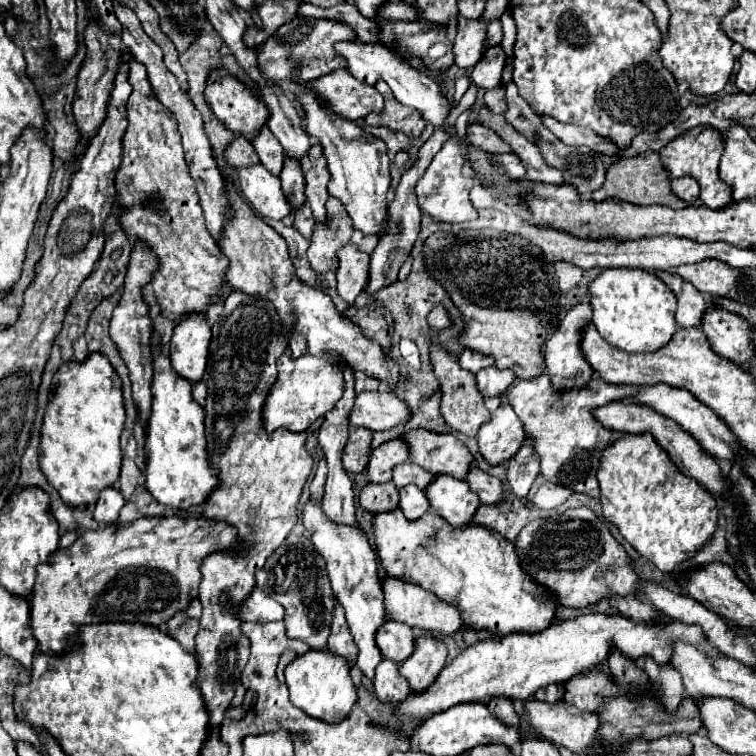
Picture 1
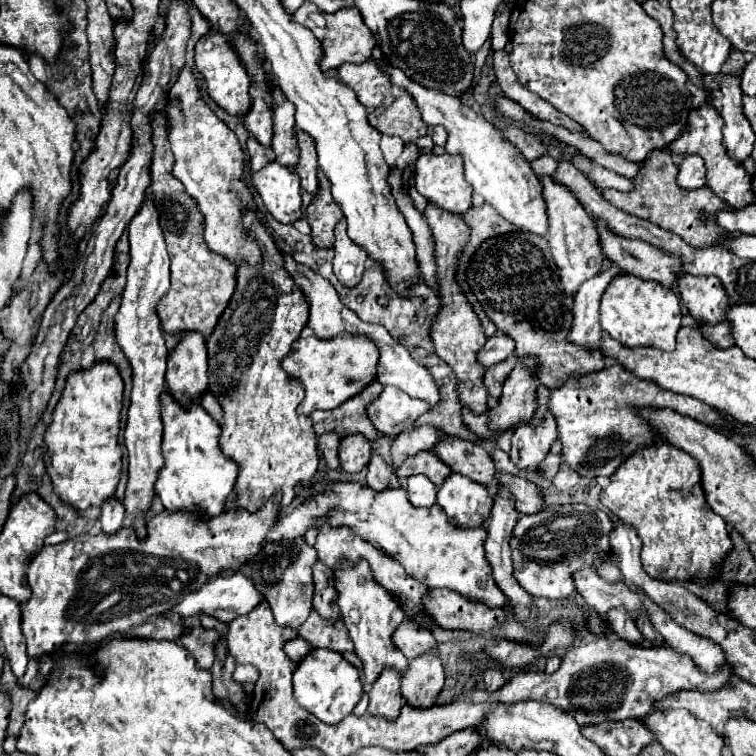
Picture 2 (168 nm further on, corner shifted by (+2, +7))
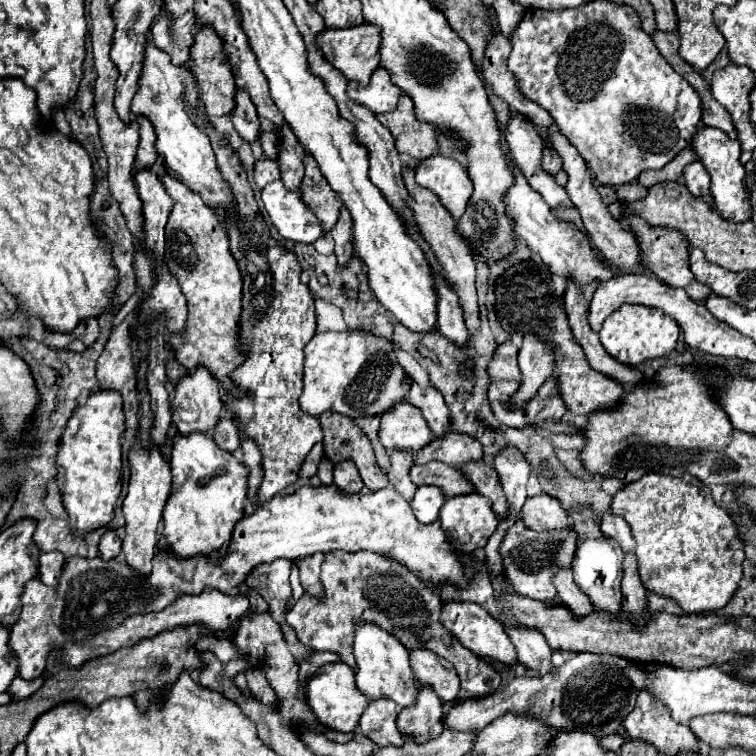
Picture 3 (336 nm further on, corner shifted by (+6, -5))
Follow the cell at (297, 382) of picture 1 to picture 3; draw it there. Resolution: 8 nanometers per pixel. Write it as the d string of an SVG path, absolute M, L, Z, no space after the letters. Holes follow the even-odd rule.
M362 330L316 334L304 346L304 392L300 396L302 412L318 418L330 410L356 418L382 414L388 408L394 408L398 400L404 400L408 374L398 366L392 348L394 344L390 340Z

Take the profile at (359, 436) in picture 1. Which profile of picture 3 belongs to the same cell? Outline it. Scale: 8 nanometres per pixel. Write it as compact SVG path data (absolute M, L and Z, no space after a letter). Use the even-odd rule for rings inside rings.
M342 460L334 466L334 484L344 490L344 492L360 492L360 488L364 486L362 484L362 478L360 478L360 472L356 468L356 464L352 460Z

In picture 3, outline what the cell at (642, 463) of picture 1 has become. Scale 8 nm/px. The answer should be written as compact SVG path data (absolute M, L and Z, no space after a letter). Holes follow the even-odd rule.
M648 472L640 480L630 482L618 490L612 498L610 510L612 514L622 516L632 528L632 536L638 544L636 558L644 588L674 598L684 608L684 612L714 612L728 604L742 578L744 542L738 538L736 522L714 502L708 486L700 484L700 480L690 474L664 476Z

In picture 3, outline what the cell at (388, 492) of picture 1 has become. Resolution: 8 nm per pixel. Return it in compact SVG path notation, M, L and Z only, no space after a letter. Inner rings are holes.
M324 412L320 416L320 426L324 432L324 452L330 460L354 460L364 484L370 490L380 490L388 486L388 476L374 460L368 436L360 428L356 428L352 418Z

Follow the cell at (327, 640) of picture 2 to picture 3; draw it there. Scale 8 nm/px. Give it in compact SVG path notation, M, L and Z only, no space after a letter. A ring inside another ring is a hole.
M328 552L326 554L326 560L322 564L322 586L324 586L324 600L318 602L318 600L312 600L312 596L308 594L302 594L302 598L294 604L294 608L288 612L286 616L286 622L290 624L290 628L296 632L296 638L316 650L316 652L336 652L344 664L348 664L350 668L356 666L354 662L354 656L352 656L352 624L356 620L368 620L368 622L374 622L378 624L380 628L392 632L392 636L396 636L408 650L412 648L428 648L432 652L436 652L438 656L442 656L444 660L452 662L456 672L458 672L458 678L460 678L460 686L462 690L474 694L474 696L486 696L490 692L494 692L498 686L500 686L500 674L498 670L486 662L484 658L468 652L464 646L456 644L454 636L448 634L440 622L438 622L438 616L440 616L440 594L436 592L436 588L428 588L426 584L420 584L420 580L416 580L416 576L412 576L400 562L396 560L390 560L386 556L380 556L380 554L374 554L374 552Z

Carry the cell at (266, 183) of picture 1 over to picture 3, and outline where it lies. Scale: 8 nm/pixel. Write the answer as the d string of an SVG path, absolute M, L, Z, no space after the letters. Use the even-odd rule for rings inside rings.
M274 180L262 188L262 202L274 228L286 240L312 244L324 236L316 216L304 206L300 194L286 190L282 180Z

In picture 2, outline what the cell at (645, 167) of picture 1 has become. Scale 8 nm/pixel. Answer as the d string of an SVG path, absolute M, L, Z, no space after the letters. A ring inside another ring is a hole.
M654 150L648 154L642 170L634 178L634 190L632 192L618 192L618 190L604 190L604 198L614 204L616 208L634 214L638 218L650 220L658 224L660 228L666 228L678 236L682 236L690 246L694 248L706 248L722 242L724 238L730 238L730 232L724 232L718 222L716 214L720 210L728 210L728 204L720 200L708 186L702 186L698 190L684 190L676 184L678 176L678 164L674 162L672 154L668 150ZM700 214L706 218L702 220Z

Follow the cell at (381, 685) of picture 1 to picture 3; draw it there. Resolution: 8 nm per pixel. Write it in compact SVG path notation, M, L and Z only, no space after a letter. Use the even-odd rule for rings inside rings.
M372 700L360 718L360 730L364 736L368 734L378 746L402 746L404 736L396 726L396 716L398 706L392 700Z

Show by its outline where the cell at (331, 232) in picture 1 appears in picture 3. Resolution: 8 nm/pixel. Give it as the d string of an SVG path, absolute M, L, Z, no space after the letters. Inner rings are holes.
M306 156L304 164L306 164L306 174L300 186L302 200L304 204L308 204L312 214L320 220L322 230L330 232L342 208L340 198L336 196L336 192L332 192L332 188L328 188L328 182L324 180L324 176L320 176L320 170L316 168L316 160L312 160L312 156Z

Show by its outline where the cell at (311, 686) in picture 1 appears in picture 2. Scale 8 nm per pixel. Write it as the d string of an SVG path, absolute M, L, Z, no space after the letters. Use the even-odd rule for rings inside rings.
M324 648L312 650L294 672L294 698L296 702L312 712L324 724L336 724L348 716L360 702L364 690L360 682L360 672L340 654Z

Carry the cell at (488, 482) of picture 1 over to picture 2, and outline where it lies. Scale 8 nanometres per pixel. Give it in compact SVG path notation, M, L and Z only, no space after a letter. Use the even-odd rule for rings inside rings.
M496 474L500 488L508 488L516 498L516 510L520 514L536 514L544 508L544 494L534 482L512 476L512 474Z

